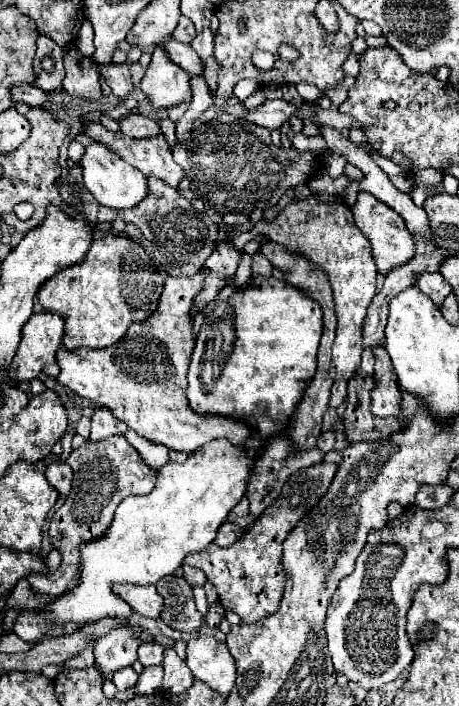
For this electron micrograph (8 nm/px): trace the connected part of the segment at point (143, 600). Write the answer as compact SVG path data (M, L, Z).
M113 584L113 594L125 600L133 612L159 618L163 610L163 598L157 594L155 586L133 586L133 584Z

